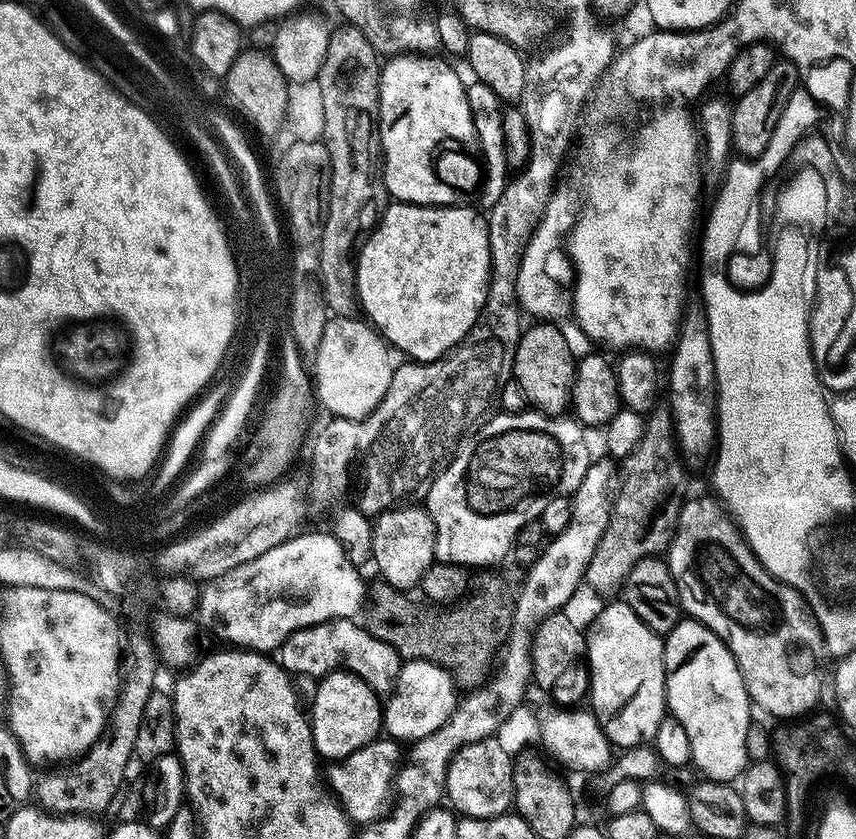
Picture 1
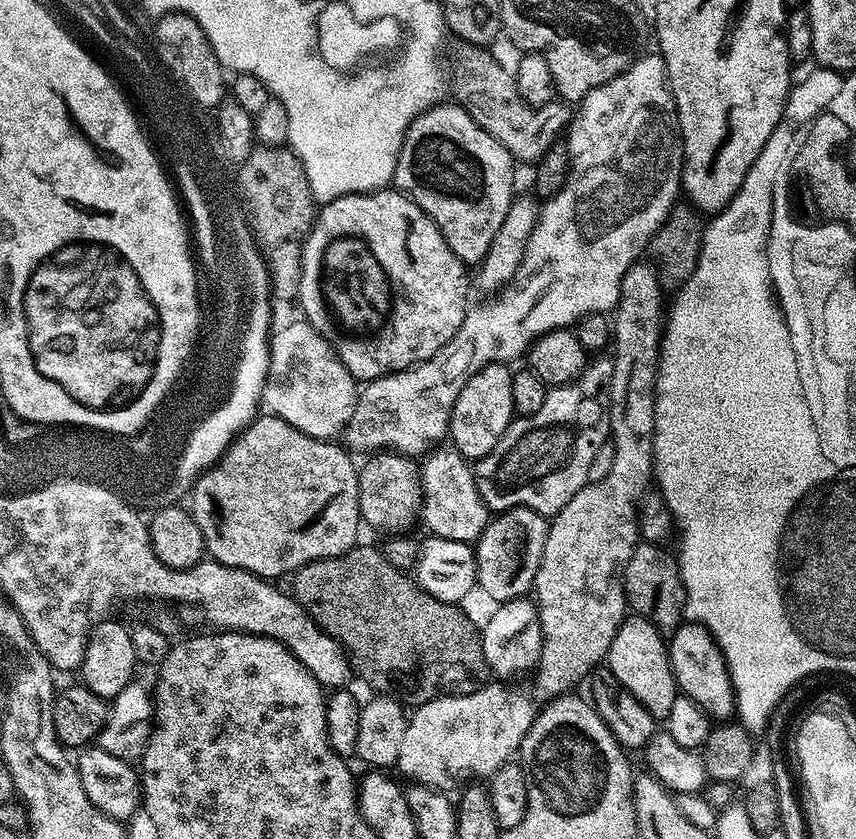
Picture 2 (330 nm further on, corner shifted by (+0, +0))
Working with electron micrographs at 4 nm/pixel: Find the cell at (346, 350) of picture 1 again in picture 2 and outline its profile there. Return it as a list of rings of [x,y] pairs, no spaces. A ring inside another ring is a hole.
[[[297,318],[293,324],[285,326],[281,332],[273,331],[270,336],[268,376],[264,383],[262,404],[269,413],[280,416],[292,427],[309,434],[319,433],[324,423],[343,421],[356,404],[358,381],[350,370],[332,351],[328,341],[318,335],[312,325]],[[292,371],[288,376],[288,388],[284,388],[284,372]]]

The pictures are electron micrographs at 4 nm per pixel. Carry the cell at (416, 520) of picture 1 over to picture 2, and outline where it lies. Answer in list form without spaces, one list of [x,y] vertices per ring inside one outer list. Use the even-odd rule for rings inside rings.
[[[376,450],[358,468],[358,506],[360,518],[372,528],[404,530],[421,511],[420,469],[411,456],[393,450]]]

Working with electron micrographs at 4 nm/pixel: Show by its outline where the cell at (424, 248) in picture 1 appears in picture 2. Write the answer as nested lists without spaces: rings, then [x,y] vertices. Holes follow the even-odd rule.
[[[377,190],[363,194],[353,194],[350,196],[340,196],[337,200],[330,201],[317,211],[312,227],[308,229],[303,237],[304,249],[299,249],[300,255],[300,289],[298,295],[298,305],[304,313],[303,319],[312,325],[315,332],[324,337],[331,346],[332,351],[350,370],[357,381],[367,382],[378,379],[385,373],[395,372],[412,364],[421,355],[420,347],[435,334],[439,328],[455,325],[461,319],[465,311],[464,304],[464,271],[466,265],[463,260],[459,260],[450,250],[446,238],[438,230],[438,226],[415,204],[415,202],[404,195],[399,190]]]

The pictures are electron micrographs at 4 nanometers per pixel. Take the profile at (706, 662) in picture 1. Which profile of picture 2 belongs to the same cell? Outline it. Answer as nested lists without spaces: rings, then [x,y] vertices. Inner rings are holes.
[[[695,622],[681,623],[671,636],[666,647],[677,689],[683,695],[689,696],[703,712],[708,713],[709,717],[731,717],[736,707],[736,696],[732,693],[732,679],[716,639],[703,624]]]

